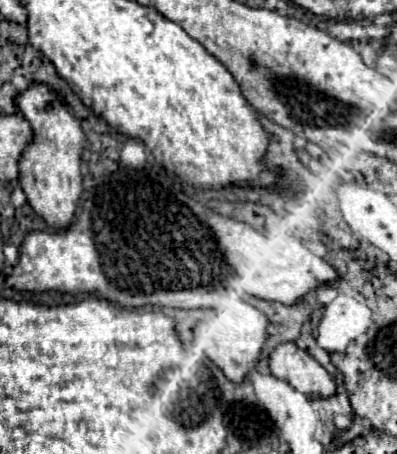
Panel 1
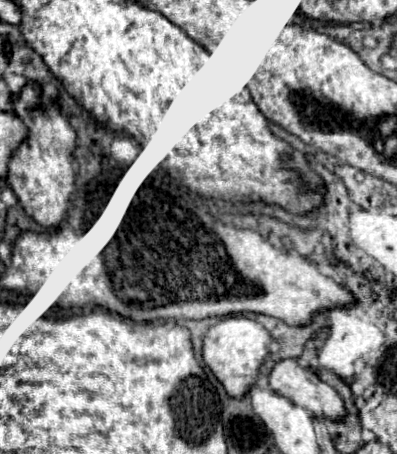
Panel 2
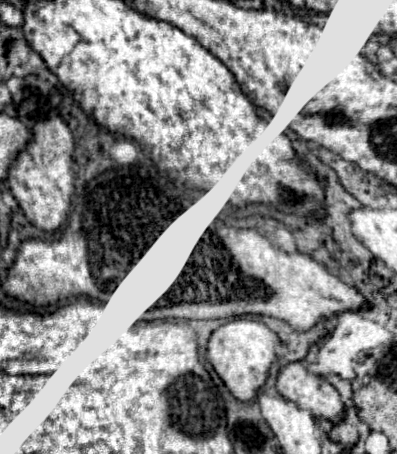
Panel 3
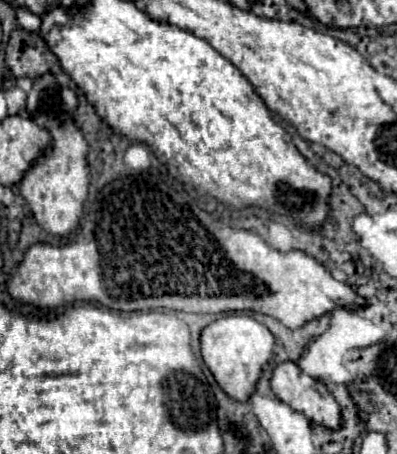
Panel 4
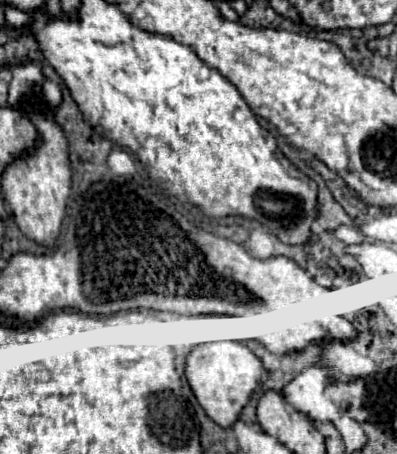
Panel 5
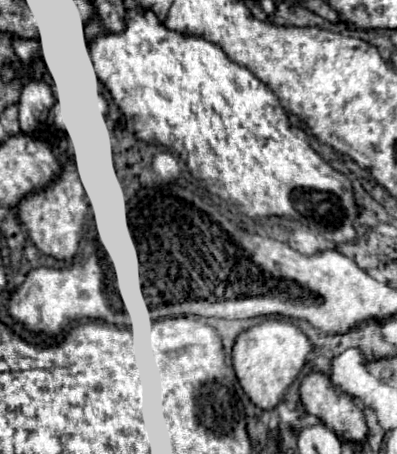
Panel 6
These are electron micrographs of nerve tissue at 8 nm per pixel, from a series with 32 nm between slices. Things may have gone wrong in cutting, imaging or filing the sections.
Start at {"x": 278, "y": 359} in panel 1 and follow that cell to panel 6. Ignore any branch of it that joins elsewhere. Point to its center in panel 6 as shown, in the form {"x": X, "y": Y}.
{"x": 320, "y": 396}

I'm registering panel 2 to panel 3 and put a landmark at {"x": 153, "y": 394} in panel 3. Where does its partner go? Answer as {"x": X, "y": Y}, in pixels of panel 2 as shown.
{"x": 163, "y": 404}

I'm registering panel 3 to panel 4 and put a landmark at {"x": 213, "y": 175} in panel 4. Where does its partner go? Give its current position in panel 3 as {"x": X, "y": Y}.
{"x": 203, "y": 170}

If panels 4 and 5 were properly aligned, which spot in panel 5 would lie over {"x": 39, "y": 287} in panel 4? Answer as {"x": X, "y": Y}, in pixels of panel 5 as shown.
{"x": 19, "y": 292}

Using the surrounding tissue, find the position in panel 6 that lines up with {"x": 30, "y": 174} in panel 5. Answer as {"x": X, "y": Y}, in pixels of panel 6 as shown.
{"x": 46, "y": 198}

